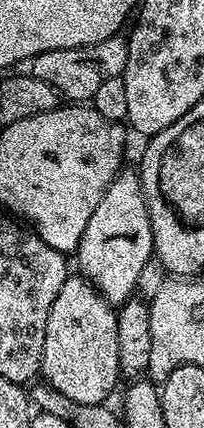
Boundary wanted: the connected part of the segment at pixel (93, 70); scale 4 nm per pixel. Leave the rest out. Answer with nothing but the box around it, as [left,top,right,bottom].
[30,34,128,102]

